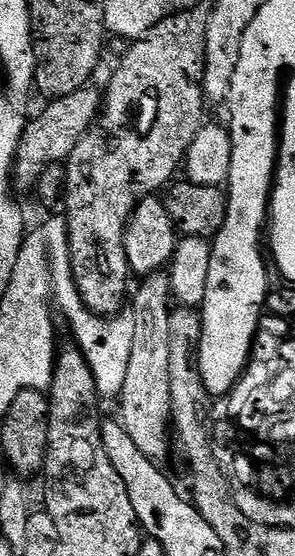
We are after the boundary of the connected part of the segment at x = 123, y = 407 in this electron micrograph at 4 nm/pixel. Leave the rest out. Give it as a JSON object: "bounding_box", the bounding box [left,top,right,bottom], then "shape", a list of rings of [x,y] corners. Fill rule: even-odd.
{"bounding_box":[118,272,172,466],"shape":[[[167,272],[151,273],[139,282],[140,290],[130,297],[130,312],[134,319],[134,344],[130,346],[130,364],[126,366],[126,383],[118,398],[120,426],[130,435],[138,451],[156,465],[163,466],[168,457],[170,441],[170,300],[172,288]]]}

